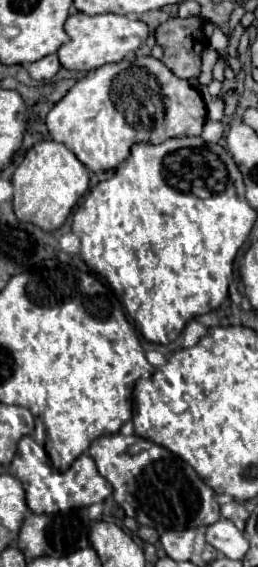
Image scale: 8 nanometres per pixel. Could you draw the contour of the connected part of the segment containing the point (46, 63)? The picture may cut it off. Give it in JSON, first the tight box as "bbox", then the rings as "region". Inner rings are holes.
{"bbox":[28,55,60,81],"region":[[[46,55],[40,61],[34,61],[28,65],[28,73],[32,79],[42,81],[42,79],[52,79],[60,69],[60,61],[58,55]]]}

